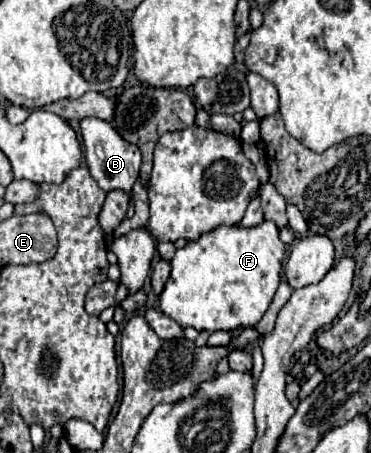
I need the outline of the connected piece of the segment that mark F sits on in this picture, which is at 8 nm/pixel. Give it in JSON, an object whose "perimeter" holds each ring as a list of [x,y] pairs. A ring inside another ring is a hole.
{"perimeter":[[[265,220],[253,228],[231,228],[219,226],[209,234],[203,234],[197,242],[189,242],[185,248],[177,250],[171,260],[171,278],[159,296],[161,310],[173,318],[179,326],[193,326],[197,332],[215,330],[237,330],[255,326],[267,312],[281,278],[281,260],[285,258],[285,244],[279,240],[279,228]]]}

